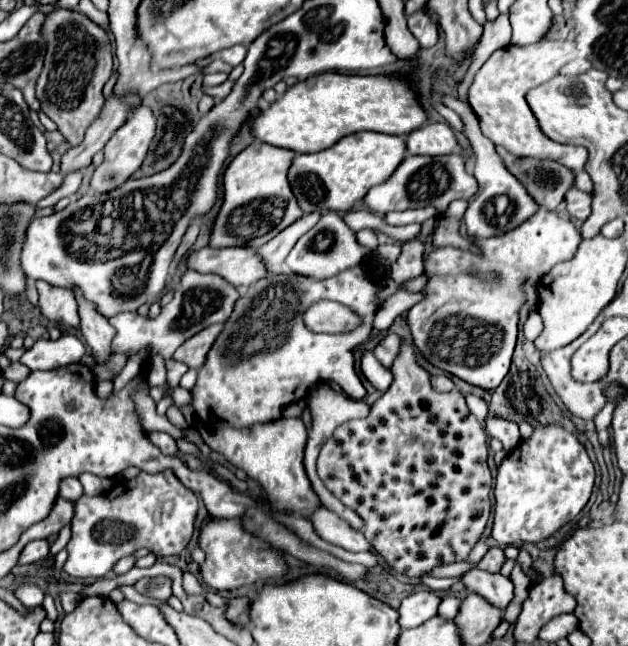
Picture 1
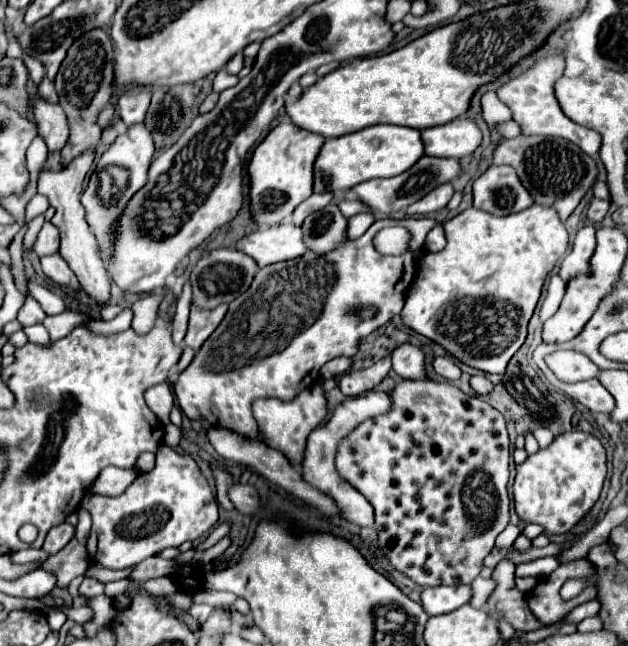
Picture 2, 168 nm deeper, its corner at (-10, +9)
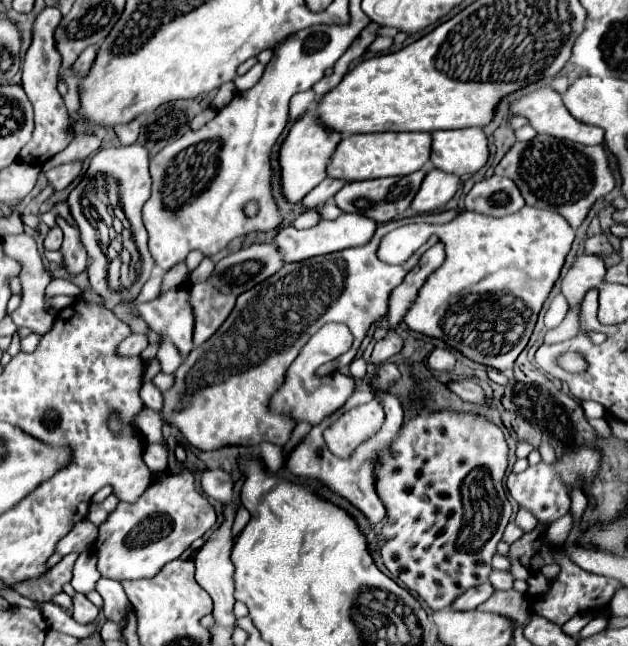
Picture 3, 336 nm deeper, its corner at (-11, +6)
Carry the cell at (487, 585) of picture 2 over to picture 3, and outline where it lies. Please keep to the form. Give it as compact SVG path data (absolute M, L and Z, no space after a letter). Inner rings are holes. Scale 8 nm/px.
M493 569L491 571L491 575L489 575L489 581L491 581L491 585L499 591L499 589L503 589L503 591L507 591L507 589L511 589L513 587L513 575L511 575L511 571L507 569L507 571L497 571L497 569Z

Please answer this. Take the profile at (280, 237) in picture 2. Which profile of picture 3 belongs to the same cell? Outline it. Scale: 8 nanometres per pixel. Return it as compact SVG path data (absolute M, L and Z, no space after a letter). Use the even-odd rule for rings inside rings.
M341 213L339 219L323 221L323 223L315 225L307 231L299 231L295 227L281 227L279 233L277 233L277 239L273 243L279 245L279 249L283 251L283 257L287 261L303 261L303 259L311 259L311 257L317 257L317 255L343 251L347 247L365 245L373 239L375 229L377 229L377 223L373 219L367 219L367 217L357 215L357 213Z

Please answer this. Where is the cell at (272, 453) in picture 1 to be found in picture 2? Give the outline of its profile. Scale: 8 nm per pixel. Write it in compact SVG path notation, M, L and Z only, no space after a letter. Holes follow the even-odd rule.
M322 386L306 388L306 392L298 394L292 402L280 402L274 398L262 398L254 402L254 418L258 422L264 444L280 450L292 466L302 464L304 450L306 450L306 438L324 420L326 412L328 410L326 410L326 398L324 398Z

